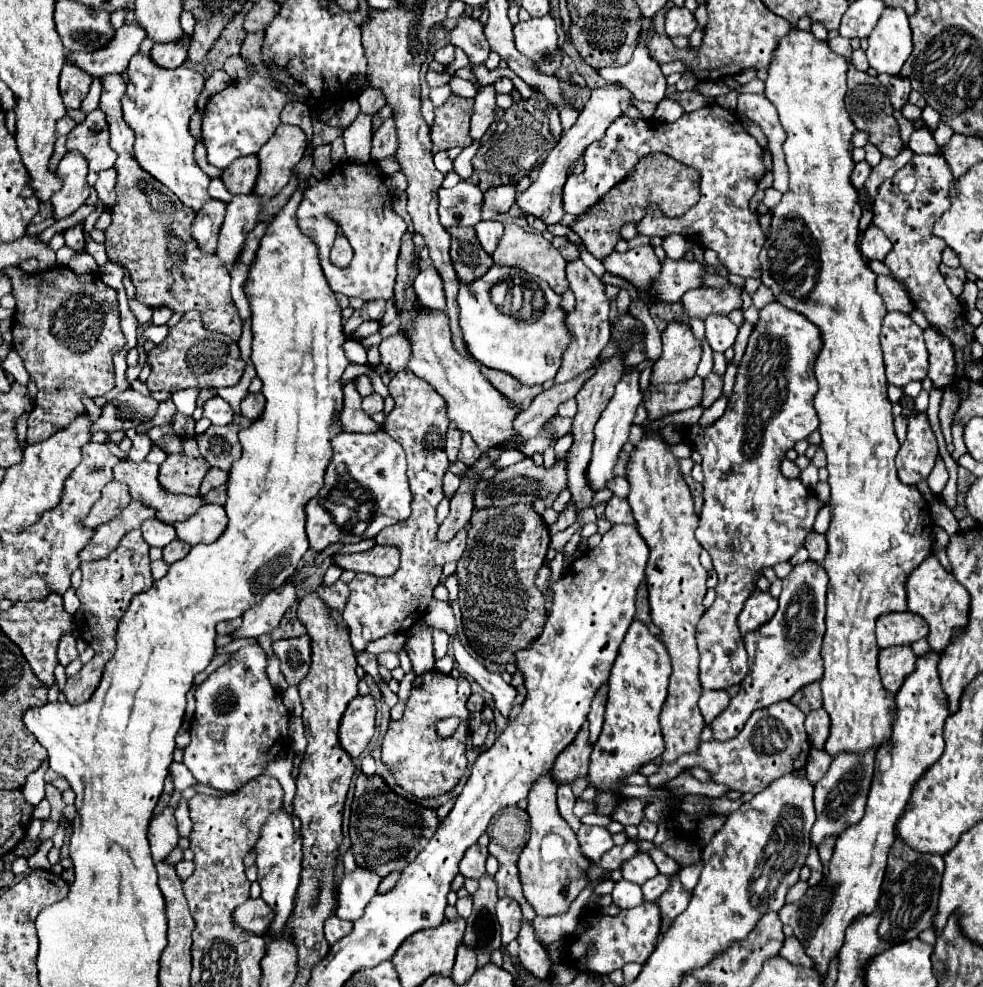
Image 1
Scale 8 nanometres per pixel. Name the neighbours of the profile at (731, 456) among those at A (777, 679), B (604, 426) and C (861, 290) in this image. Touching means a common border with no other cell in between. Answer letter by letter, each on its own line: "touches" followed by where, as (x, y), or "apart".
A: touches (746, 659)
B: apart
C: touches (817, 355)

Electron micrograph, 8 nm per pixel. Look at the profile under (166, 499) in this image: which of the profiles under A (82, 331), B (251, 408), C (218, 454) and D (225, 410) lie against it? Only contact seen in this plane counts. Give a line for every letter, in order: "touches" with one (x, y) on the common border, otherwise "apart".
A: apart
B: apart
C: apart
D: apart

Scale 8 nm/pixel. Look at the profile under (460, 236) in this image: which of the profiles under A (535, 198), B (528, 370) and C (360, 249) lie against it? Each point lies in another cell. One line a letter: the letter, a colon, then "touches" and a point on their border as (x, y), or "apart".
A: apart
B: touches (480, 276)
C: apart

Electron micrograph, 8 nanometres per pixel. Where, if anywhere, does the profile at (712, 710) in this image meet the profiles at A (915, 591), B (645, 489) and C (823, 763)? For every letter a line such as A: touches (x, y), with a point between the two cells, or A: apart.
A: apart
B: touches (699, 709)
C: apart

